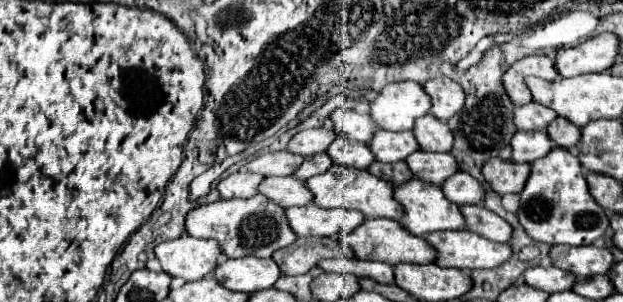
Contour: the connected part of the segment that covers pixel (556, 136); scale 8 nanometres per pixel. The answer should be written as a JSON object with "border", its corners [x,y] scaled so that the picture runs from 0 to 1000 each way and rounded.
{"border":[[[896,384],[880,424],[876,424],[880,450],[886,457],[886,470],[892,483],[902,483],[902,490],[918,490],[931,470],[934,457],[934,424],[928,424],[925,411],[915,411],[912,391],[905,384]]]}

